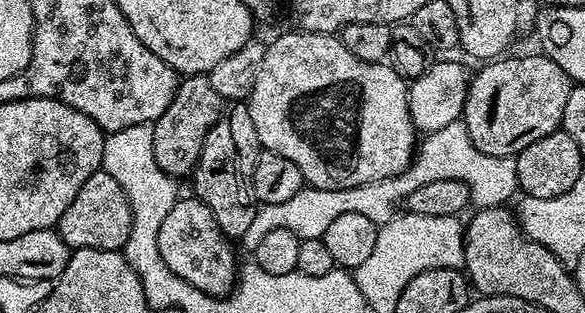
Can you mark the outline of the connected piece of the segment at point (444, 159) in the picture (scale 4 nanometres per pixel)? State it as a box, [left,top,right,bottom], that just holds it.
[242,120,517,249]

